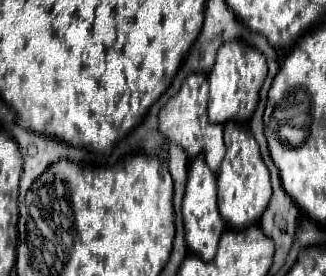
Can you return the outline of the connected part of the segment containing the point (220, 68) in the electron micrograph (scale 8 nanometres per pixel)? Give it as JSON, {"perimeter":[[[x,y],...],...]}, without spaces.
{"perimeter":[[[226,41],[218,49],[216,63],[208,75],[208,81],[210,81],[208,117],[210,117],[210,121],[220,123],[220,125],[224,125],[228,121],[246,123],[258,105],[258,93],[266,79],[266,73],[268,73],[266,57],[258,49],[254,49],[242,41]]]}

